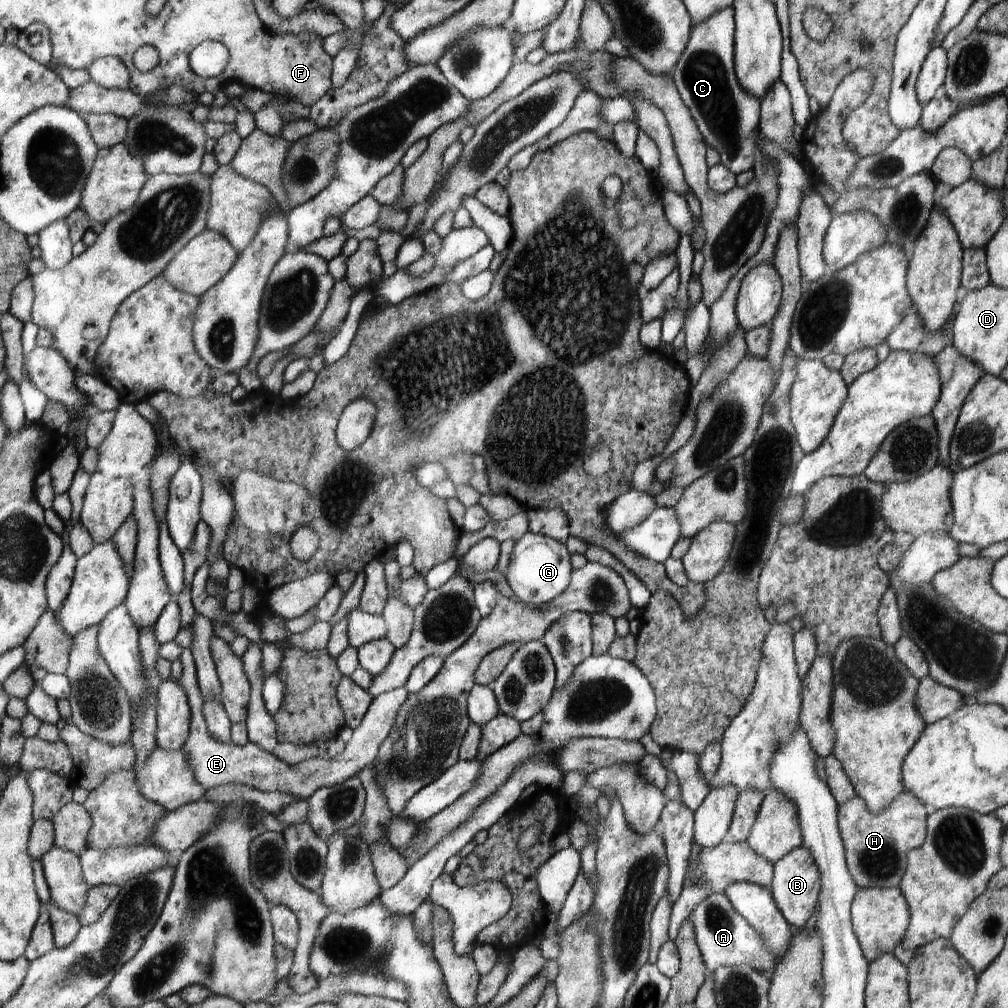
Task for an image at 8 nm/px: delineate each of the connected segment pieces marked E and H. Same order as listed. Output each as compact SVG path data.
M191 648L183 650L181 655L184 664L184 676L180 682L184 685L184 692L188 692L188 700L192 705L192 730L188 742L184 746L184 752L190 758L190 764L196 772L196 780L206 788L212 790L217 786L228 784L240 784L260 789L262 792L286 792L298 799L308 799L319 788L336 786L345 780L357 776L358 772L372 763L376 758L380 744L384 742L388 732L394 724L398 709L407 699L406 688L395 688L380 695L376 695L368 712L364 715L362 722L352 732L352 736L345 743L344 750L333 760L322 758L311 758L288 766L276 756L264 752L256 744L249 742L246 746L237 744L222 744L212 736L208 730L205 715L204 692L200 688L200 677L198 676L198 665Z
M905 790L884 812L872 813L858 794L839 806L838 828L846 846L847 867L858 889L898 887L907 872L907 856L912 849L923 846L924 803L914 793Z

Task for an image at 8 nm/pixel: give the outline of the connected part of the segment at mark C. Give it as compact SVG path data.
M733 6L722 8L702 24L694 26L687 50L670 76L704 142L719 152L720 163L736 175L753 170L759 151L756 135L761 123L762 102L743 88L735 70Z

